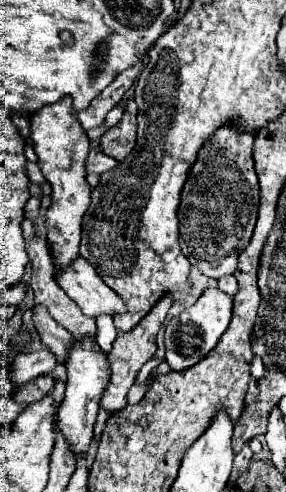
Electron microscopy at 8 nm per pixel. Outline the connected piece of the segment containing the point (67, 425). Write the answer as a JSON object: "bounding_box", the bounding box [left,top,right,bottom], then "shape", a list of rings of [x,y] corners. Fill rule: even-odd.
{"bounding_box":[56,338,108,458],"shape":[[[82,338],[76,340],[76,346],[72,346],[72,354],[64,366],[66,366],[66,392],[64,402],[58,406],[56,426],[64,434],[74,458],[82,458],[90,448],[104,386],[108,386],[108,358],[92,338]]]}

